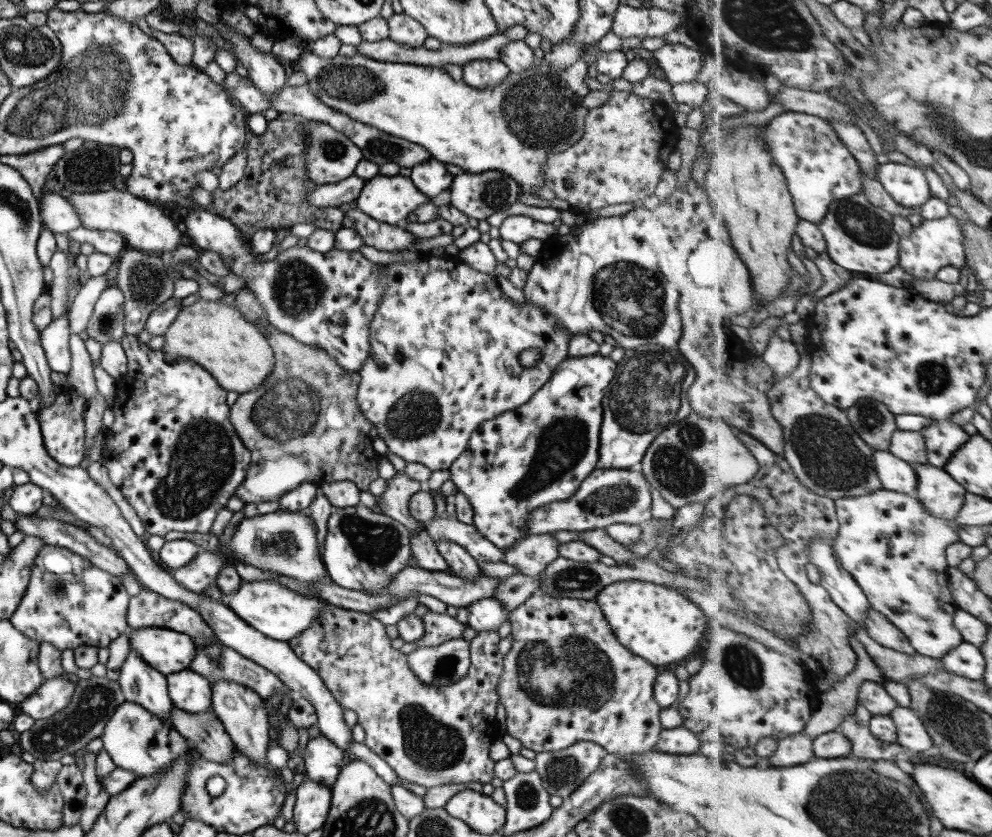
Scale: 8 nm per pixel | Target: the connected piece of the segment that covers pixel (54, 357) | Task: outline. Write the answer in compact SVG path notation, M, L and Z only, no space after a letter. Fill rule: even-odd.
M66 314L51 320L50 324L39 332L40 346L51 371L67 374L69 372L69 326Z

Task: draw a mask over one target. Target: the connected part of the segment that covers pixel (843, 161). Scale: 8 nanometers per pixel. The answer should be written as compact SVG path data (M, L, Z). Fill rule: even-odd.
M789 112L773 117L761 131L769 152L788 178L789 188L801 219L821 223L835 201L863 193L864 174L860 162L845 146L837 128L817 115Z

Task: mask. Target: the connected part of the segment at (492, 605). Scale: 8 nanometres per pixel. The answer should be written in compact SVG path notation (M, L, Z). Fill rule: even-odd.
M492 596L469 603L466 610L466 626L476 631L497 629L499 623L507 617L507 612L503 610L503 606Z

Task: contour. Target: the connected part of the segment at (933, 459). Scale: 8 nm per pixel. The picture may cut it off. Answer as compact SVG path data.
M950 419L933 421L922 430L922 433L927 442L929 463L942 469L949 459L971 439L961 425Z

